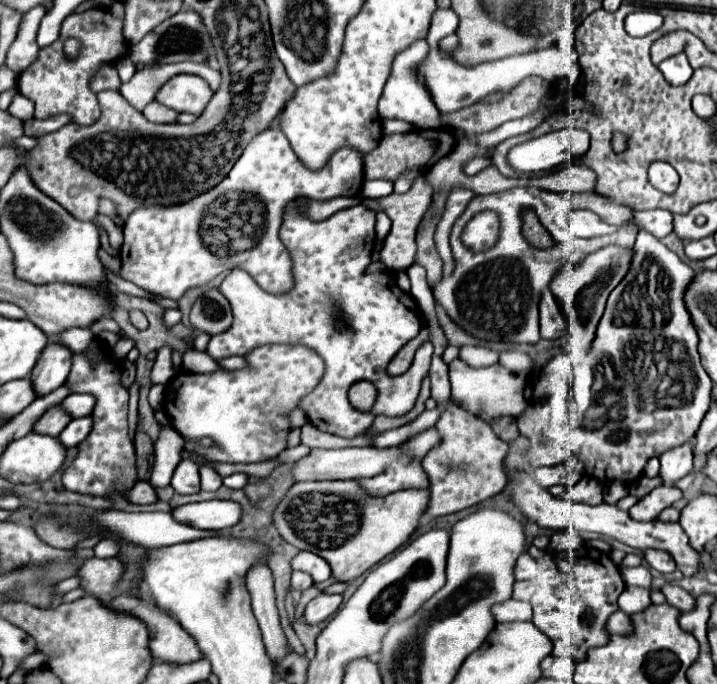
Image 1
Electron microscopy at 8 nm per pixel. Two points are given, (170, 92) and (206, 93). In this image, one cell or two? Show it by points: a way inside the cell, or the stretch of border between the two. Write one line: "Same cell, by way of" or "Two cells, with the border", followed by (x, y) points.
Same cell, by way of (199, 91)

